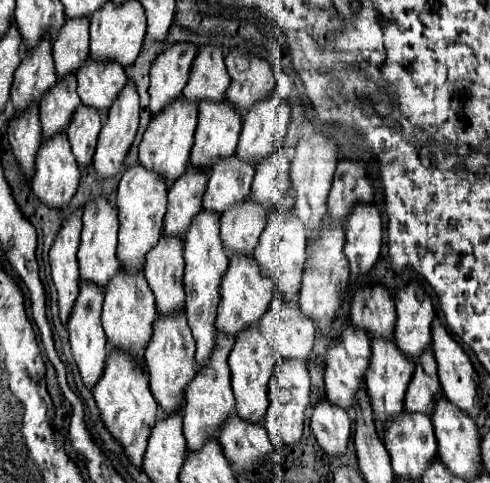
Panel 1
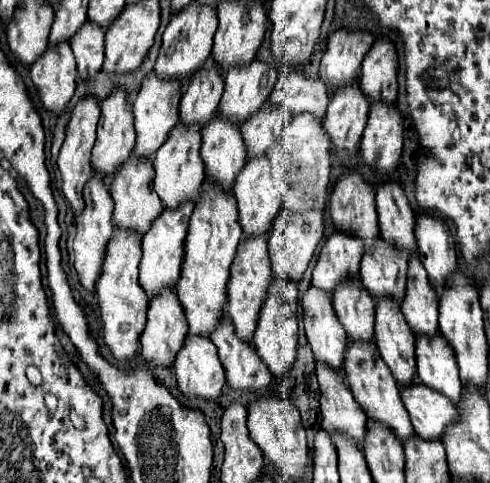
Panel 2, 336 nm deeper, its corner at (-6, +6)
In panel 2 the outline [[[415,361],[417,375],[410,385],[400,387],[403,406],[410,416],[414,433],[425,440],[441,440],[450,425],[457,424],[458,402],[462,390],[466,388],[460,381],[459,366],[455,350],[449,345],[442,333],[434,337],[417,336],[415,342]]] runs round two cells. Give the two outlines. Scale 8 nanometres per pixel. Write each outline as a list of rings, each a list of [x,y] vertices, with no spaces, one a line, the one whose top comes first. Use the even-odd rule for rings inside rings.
[[[440,332],[434,337],[417,336],[415,361],[418,381],[444,394],[448,401],[457,406],[466,386],[460,381],[456,353],[447,338]]]
[[[417,378],[406,388],[400,387],[400,396],[414,433],[425,440],[441,440],[446,429],[457,424],[458,407]]]

